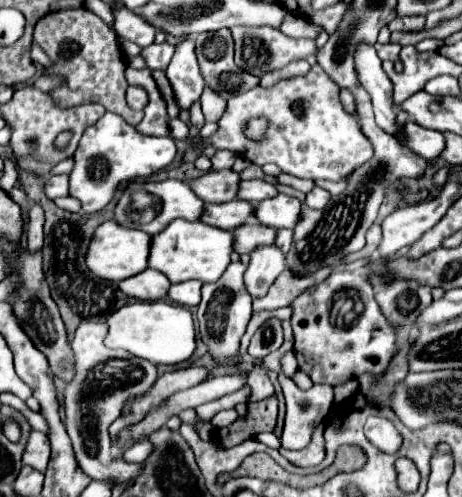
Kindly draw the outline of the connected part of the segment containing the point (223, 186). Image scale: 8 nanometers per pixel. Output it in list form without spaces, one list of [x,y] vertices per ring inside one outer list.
[[[211,170],[201,178],[193,180],[191,186],[195,188],[195,194],[203,196],[205,202],[223,204],[237,198],[239,182],[241,178],[233,170]]]

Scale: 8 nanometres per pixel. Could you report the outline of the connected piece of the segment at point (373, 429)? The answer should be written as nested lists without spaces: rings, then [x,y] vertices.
[[[369,416],[365,424],[365,436],[383,452],[393,454],[401,448],[403,436],[395,430],[393,422],[381,416]]]

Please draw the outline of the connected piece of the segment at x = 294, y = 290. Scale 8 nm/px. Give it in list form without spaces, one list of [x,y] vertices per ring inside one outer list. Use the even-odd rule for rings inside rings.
[[[325,266],[325,268],[319,268],[317,272],[313,272],[311,276],[299,276],[299,274],[291,272],[289,268],[285,268],[283,274],[269,288],[269,294],[253,300],[253,311],[289,306],[289,302],[295,296],[299,296],[299,292],[303,292],[303,288],[309,288],[311,284],[319,284],[319,280],[325,280],[331,274],[331,270],[333,270],[331,266]]]

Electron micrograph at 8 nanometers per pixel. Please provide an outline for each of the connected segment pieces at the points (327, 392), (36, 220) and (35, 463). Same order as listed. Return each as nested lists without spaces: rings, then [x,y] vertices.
[[[289,378],[283,386],[287,416],[281,436],[281,446],[287,450],[301,450],[311,442],[313,430],[329,414],[333,406],[333,388],[315,384],[311,390],[299,390]]]
[[[35,204],[29,212],[29,232],[27,232],[27,250],[39,252],[43,248],[43,208]]]
[[[33,430],[31,438],[29,438],[29,444],[25,448],[25,454],[23,454],[23,464],[31,466],[31,468],[35,468],[39,472],[45,472],[49,456],[51,456],[49,438],[45,434]]]

